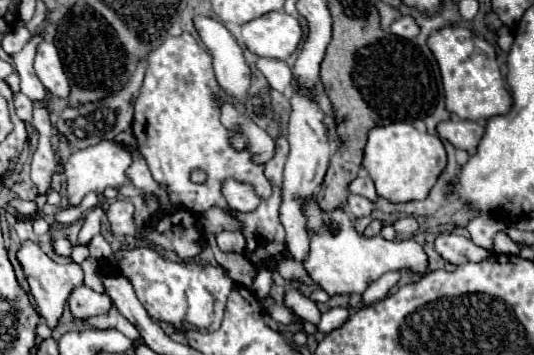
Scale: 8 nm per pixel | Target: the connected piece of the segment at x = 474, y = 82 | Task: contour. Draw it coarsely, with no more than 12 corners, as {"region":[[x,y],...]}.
{"region":[[466,27],[427,39],[445,107],[459,119],[503,115],[513,99],[495,49]]}

